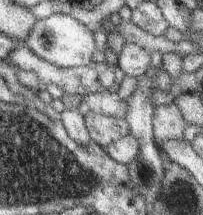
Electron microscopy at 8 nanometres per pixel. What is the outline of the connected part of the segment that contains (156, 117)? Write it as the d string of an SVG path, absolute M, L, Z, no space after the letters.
M171 101L157 103L152 116L152 137L153 143L158 148L163 141L184 139L185 127L186 124L183 122L179 109Z

